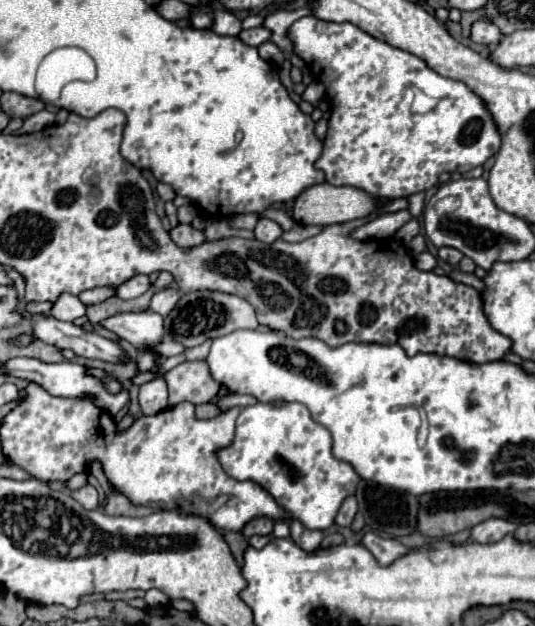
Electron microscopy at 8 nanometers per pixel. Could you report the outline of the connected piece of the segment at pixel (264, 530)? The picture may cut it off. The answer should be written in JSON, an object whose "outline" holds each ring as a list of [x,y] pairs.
{"outline":[[[259,517],[259,519],[253,519],[245,525],[243,529],[243,535],[249,539],[253,535],[271,535],[273,533],[273,521],[267,519],[267,517]]]}

